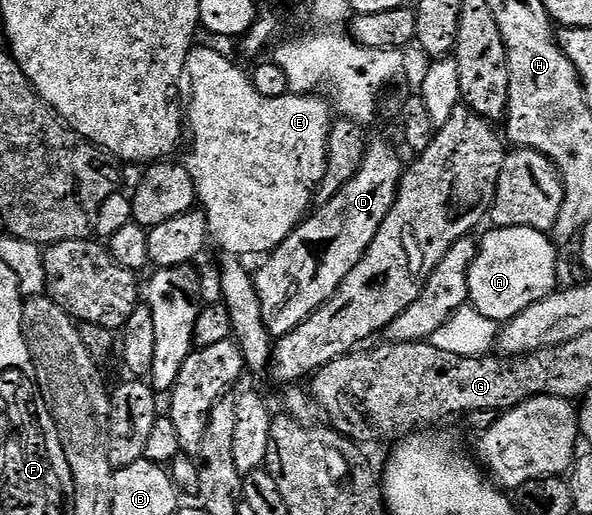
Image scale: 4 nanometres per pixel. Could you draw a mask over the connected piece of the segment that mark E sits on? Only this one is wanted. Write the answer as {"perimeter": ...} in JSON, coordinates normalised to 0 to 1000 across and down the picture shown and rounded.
{"perimeter":[[[324,91],[313,138],[321,155],[324,148],[324,198],[314,214],[316,247],[318,241],[324,247],[324,297],[314,309],[314,324],[321,330],[321,346],[328,346],[336,402],[351,423],[353,460],[373,482],[373,491],[387,497],[414,501],[456,493],[529,402],[534,367],[551,338],[563,212],[541,183],[436,183],[424,146],[358,93]]]}

